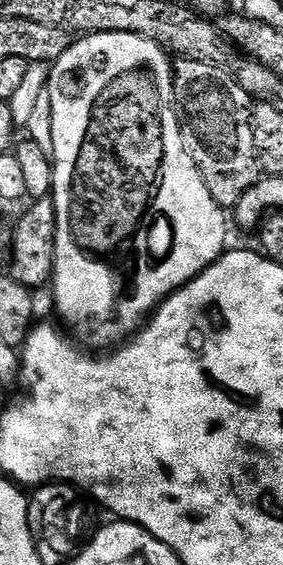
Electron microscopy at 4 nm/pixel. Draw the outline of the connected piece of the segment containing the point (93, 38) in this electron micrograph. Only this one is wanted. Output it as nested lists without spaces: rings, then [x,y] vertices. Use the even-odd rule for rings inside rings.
[[[92,33],[89,35],[82,35],[77,38],[70,46],[68,51],[64,51],[64,55],[60,55],[60,59],[53,62],[50,70],[50,83],[48,90],[51,93],[52,111],[51,111],[51,133],[52,133],[52,147],[54,148],[52,160],[54,163],[54,187],[52,196],[56,203],[56,263],[54,264],[54,275],[52,278],[52,290],[54,289],[54,305],[58,308],[58,313],[62,316],[61,324],[67,330],[74,329],[73,336],[77,338],[83,346],[89,347],[94,351],[110,351],[115,347],[127,342],[143,325],[147,324],[148,318],[153,314],[154,310],[170,296],[171,293],[182,289],[194,277],[199,277],[200,274],[207,269],[209,265],[214,264],[219,257],[222,256],[226,245],[226,221],[228,225],[228,217],[222,208],[216,203],[216,199],[212,199],[212,195],[208,191],[208,187],[204,183],[204,179],[200,175],[200,171],[196,167],[196,163],[192,159],[192,155],[186,150],[186,144],[182,138],[182,123],[180,114],[169,100],[168,102],[162,98],[162,93],[166,95],[174,92],[174,66],[175,62],[172,60],[171,54],[162,46],[157,45],[152,39],[144,39],[140,35],[132,35],[131,33]]]

